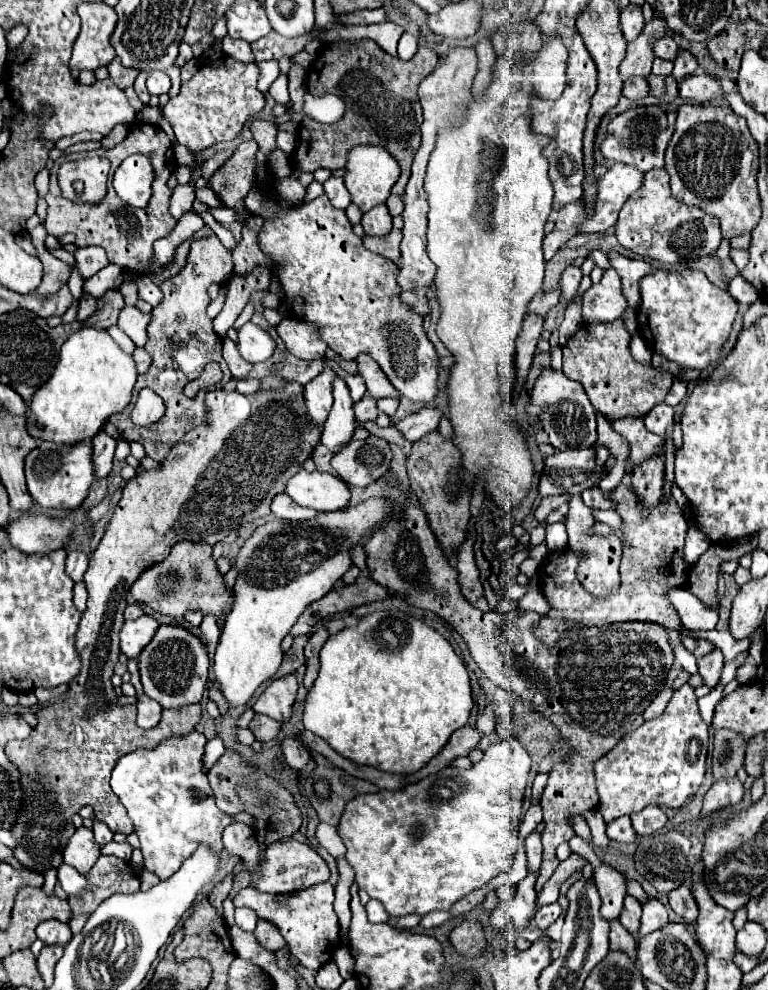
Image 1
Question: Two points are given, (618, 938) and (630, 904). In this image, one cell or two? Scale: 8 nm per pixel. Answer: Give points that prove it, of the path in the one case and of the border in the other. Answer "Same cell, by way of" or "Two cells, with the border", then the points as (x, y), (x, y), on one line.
Two cells, with the border (619, 919), (620, 923), (626, 928), (627, 934), (630, 934), (635, 944), (637, 944)

